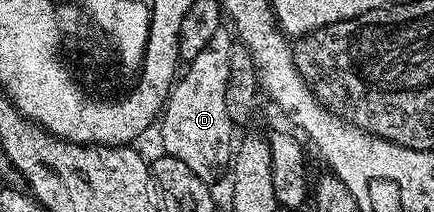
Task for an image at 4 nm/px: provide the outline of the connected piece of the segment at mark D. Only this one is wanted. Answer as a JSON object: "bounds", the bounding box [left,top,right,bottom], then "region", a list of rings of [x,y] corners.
{"bounds":[159,28,235,183],"region":[[[225,28],[217,30],[215,36],[211,36],[211,44],[207,44],[207,48],[203,48],[203,52],[199,52],[199,56],[188,59],[186,66],[189,67],[186,68],[185,75],[183,75],[183,70],[180,77],[174,81],[169,97],[165,99],[164,107],[159,115],[162,146],[160,149],[166,154],[175,156],[175,160],[183,160],[183,164],[187,164],[187,168],[191,168],[191,172],[195,172],[195,176],[199,176],[207,183],[212,183],[213,178],[219,177],[224,170],[226,173],[235,153],[235,137],[233,138],[235,127],[227,116],[227,100],[225,99],[231,48],[234,44],[234,39],[231,34],[229,38],[227,30]]]}

